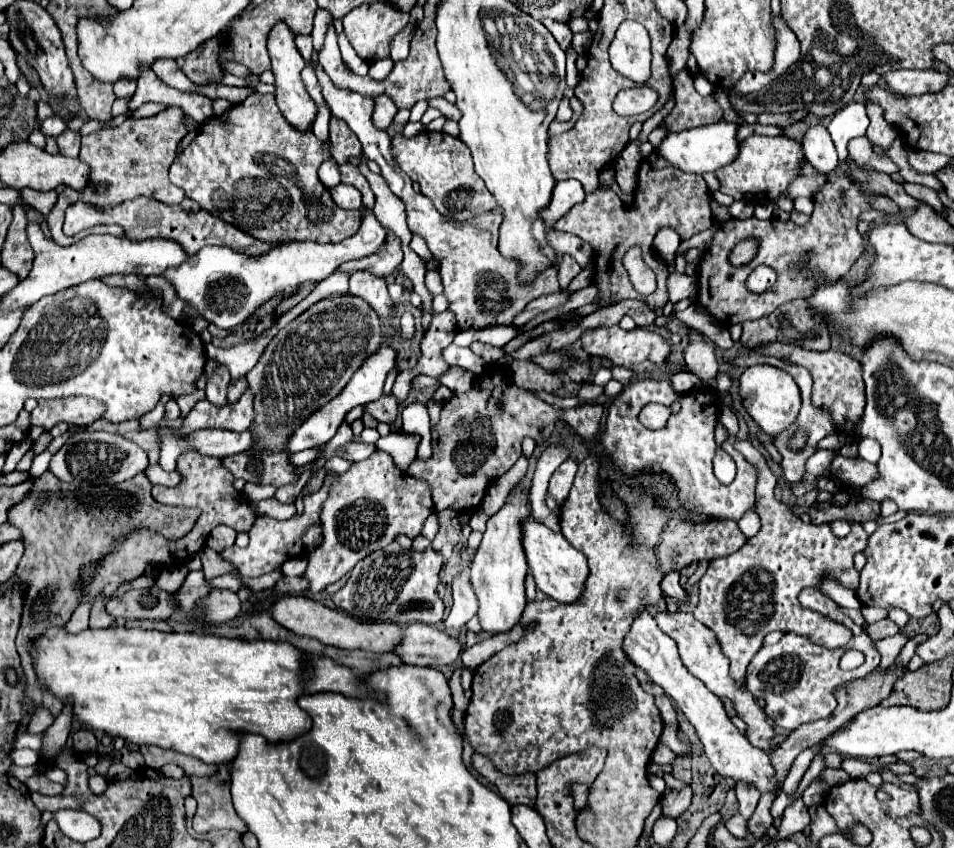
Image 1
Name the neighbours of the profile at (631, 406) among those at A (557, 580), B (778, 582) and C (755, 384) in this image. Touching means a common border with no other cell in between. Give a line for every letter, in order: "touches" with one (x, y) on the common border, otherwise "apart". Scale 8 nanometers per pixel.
A: apart
B: touches (751, 465)
C: apart

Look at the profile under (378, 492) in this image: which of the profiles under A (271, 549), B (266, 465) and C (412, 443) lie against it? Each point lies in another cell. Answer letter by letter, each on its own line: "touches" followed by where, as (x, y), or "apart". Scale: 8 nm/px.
A: touches (326, 497)
B: apart
C: touches (392, 459)

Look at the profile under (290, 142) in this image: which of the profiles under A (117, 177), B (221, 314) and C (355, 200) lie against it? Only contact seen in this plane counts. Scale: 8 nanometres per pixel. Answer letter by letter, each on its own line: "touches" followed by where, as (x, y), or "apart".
A: touches (174, 183)
B: touches (327, 242)
C: touches (340, 205)

